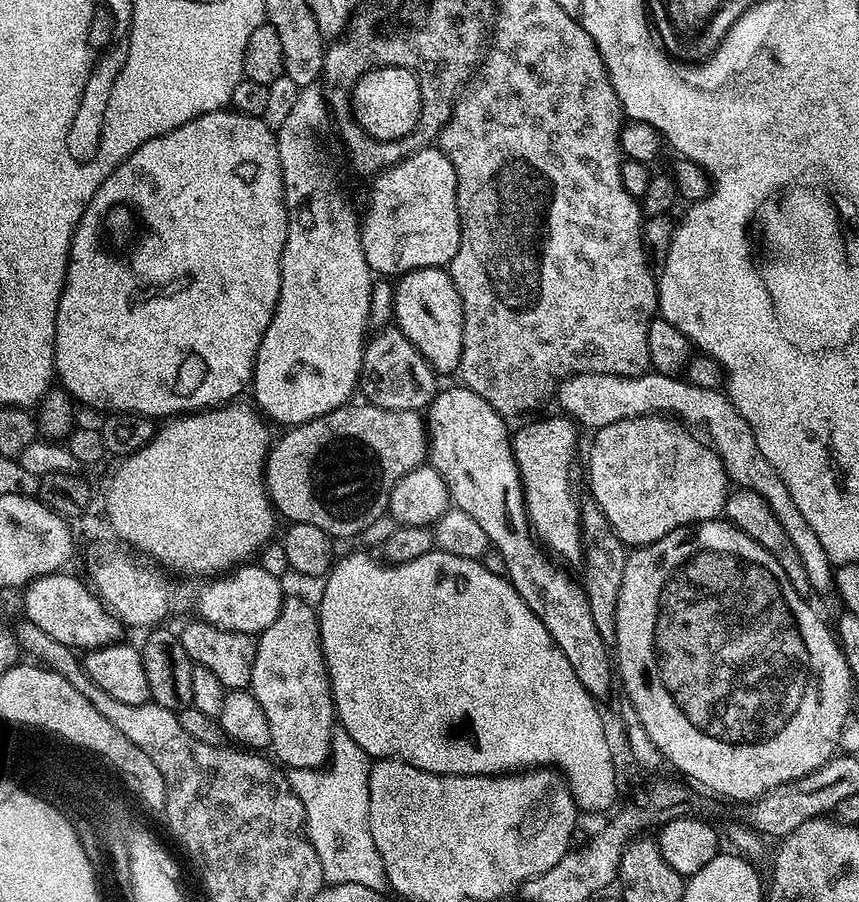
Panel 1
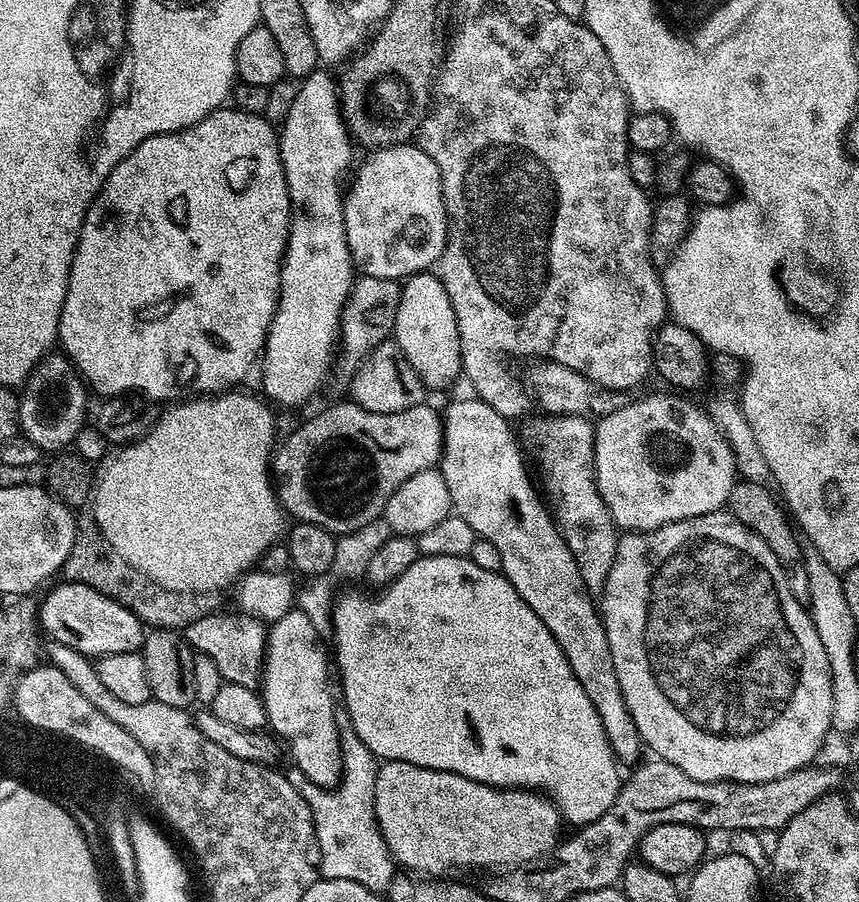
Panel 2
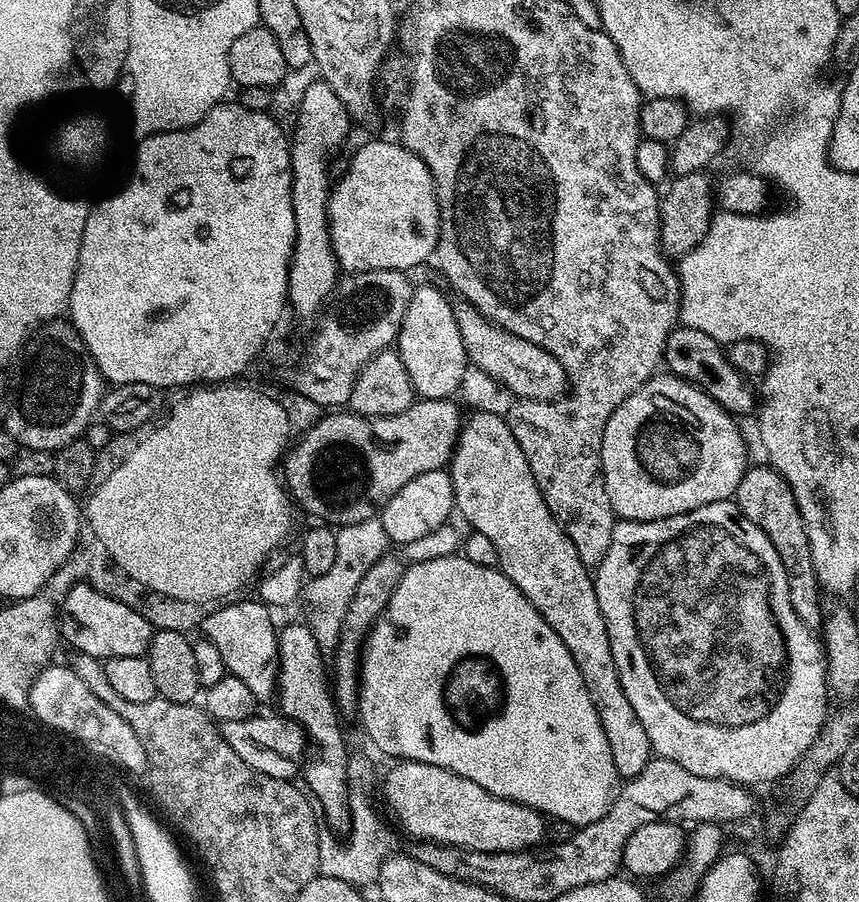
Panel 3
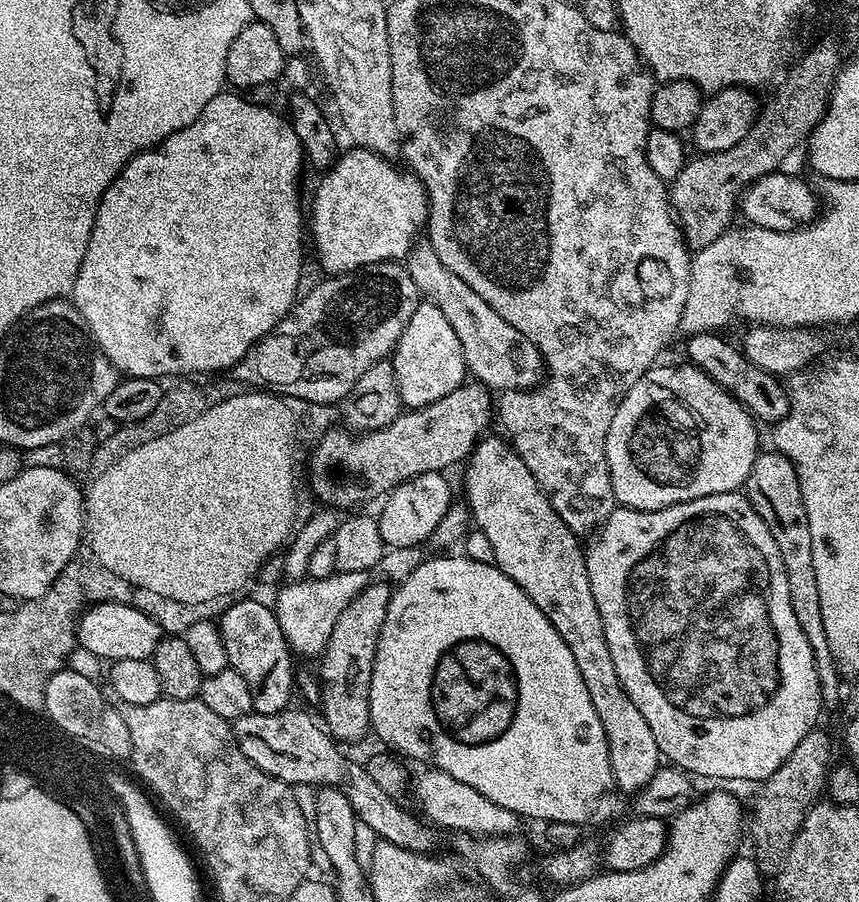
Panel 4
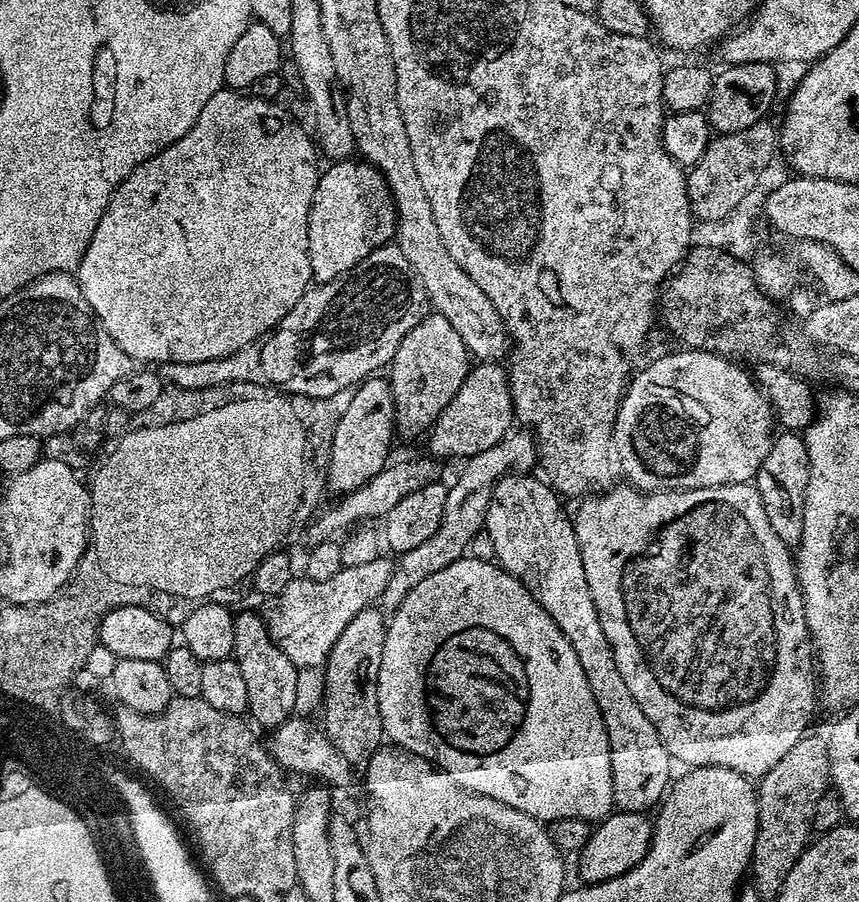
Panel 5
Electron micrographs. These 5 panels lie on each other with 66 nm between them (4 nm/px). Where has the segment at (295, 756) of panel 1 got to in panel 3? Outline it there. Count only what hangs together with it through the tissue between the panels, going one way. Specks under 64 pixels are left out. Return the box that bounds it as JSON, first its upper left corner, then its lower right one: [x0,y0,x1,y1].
[279,623,352,834]

